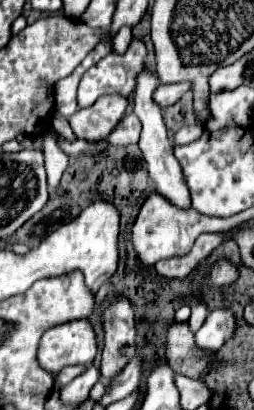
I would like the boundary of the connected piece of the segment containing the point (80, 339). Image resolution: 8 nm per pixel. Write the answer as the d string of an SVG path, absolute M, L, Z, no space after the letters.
M88 319L68 321L48 329L38 347L38 359L42 367L58 373L66 365L88 365L98 353L98 341L94 327Z

